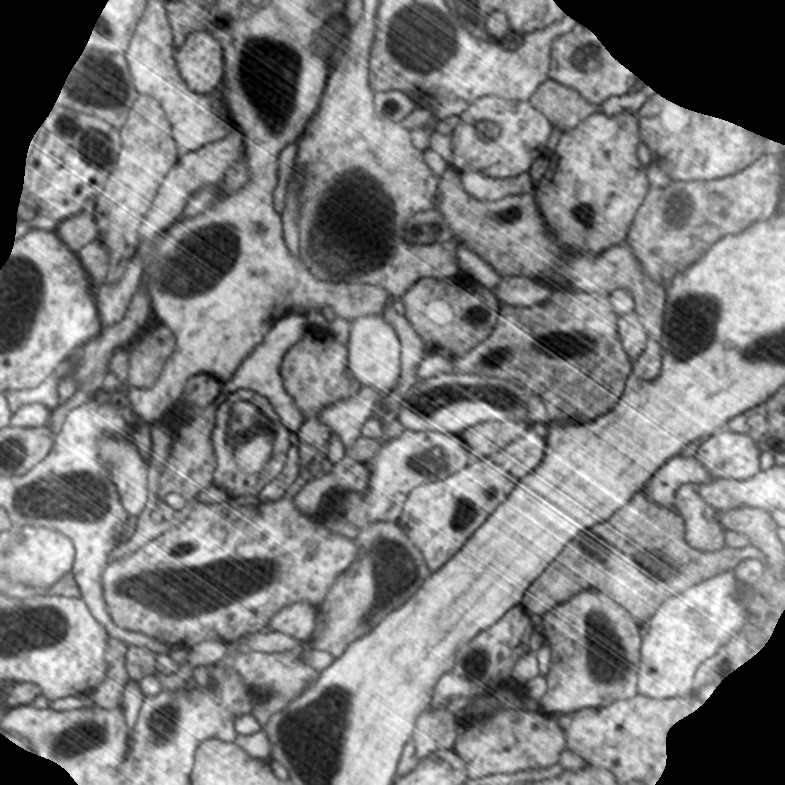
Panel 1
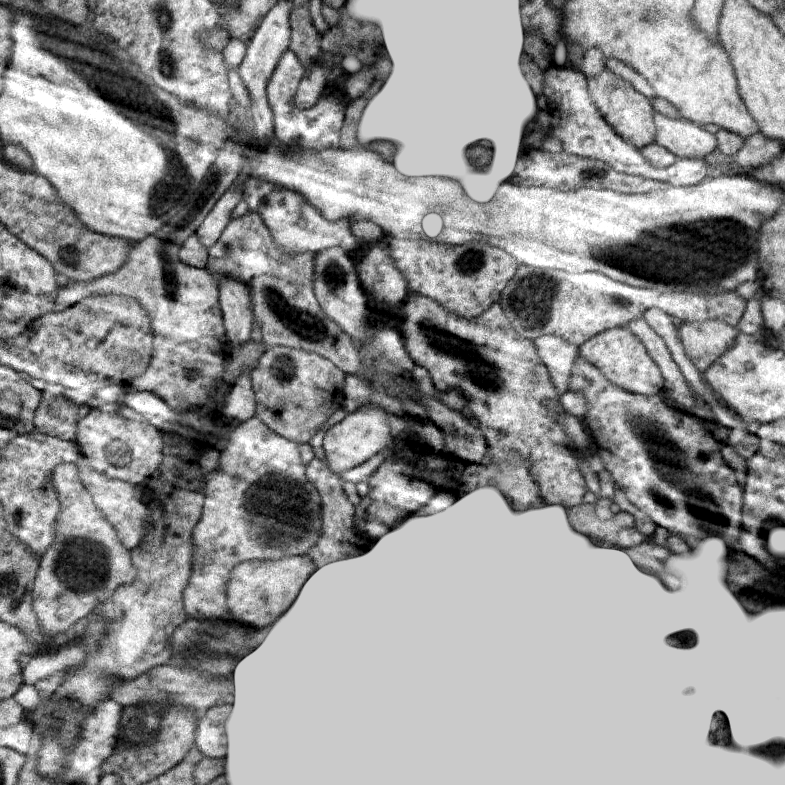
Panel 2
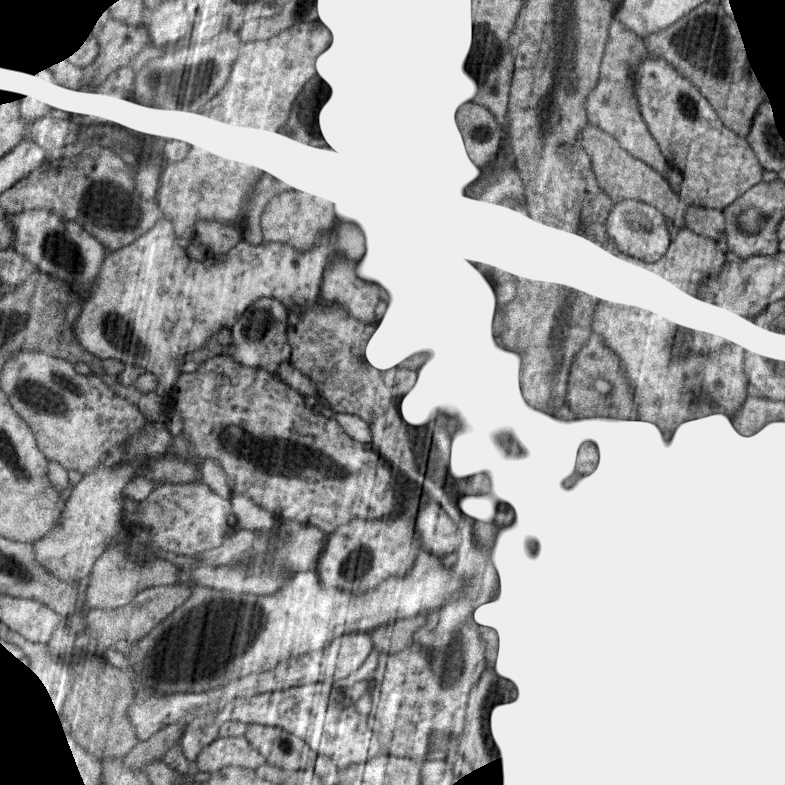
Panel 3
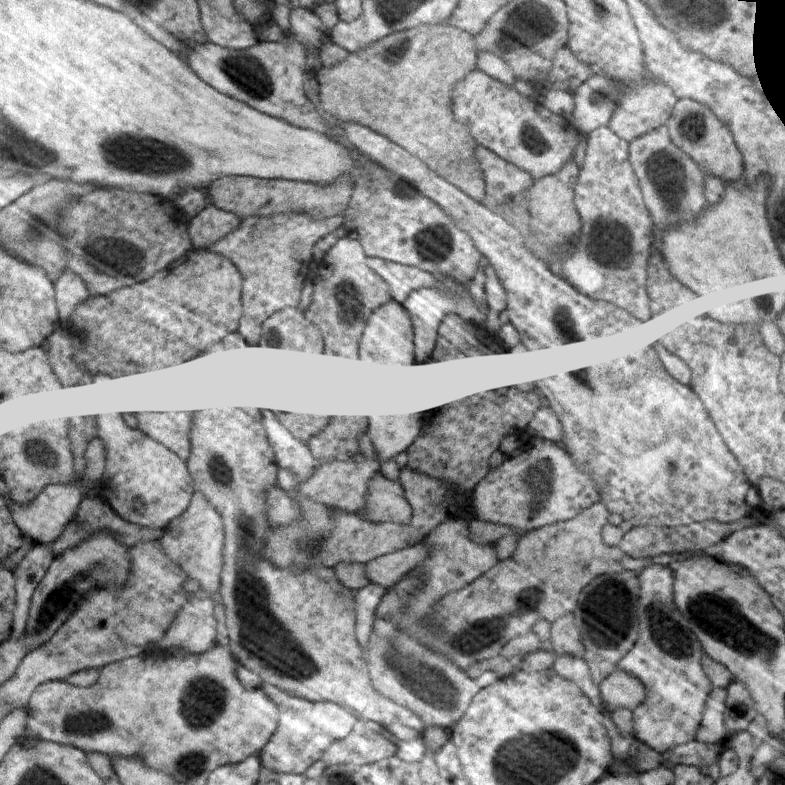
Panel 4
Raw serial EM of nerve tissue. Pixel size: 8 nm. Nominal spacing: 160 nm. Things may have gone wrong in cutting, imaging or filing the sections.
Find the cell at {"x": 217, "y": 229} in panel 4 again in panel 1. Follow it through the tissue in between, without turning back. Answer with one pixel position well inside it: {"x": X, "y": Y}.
{"x": 632, "y": 338}

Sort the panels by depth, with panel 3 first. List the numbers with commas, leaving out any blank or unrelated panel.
3, 2, 1, 4

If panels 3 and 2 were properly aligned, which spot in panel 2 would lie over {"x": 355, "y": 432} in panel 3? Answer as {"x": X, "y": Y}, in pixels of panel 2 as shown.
{"x": 430, "y": 385}

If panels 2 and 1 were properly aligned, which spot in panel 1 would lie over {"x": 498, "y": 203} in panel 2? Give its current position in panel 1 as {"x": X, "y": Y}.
{"x": 490, "y": 586}

